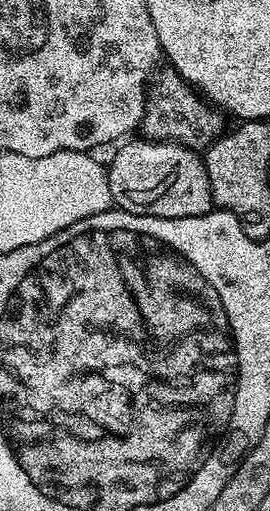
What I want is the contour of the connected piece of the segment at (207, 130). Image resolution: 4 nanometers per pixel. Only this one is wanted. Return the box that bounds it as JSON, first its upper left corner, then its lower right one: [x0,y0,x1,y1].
[142,70,225,150]

